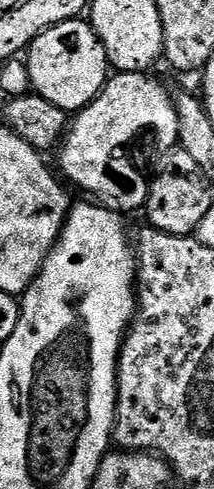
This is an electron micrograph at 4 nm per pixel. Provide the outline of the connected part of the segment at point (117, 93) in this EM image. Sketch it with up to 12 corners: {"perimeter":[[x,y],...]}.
{"perimeter":[[110,75],[72,117],[62,172],[113,212],[144,209],[181,139],[174,97]]}

